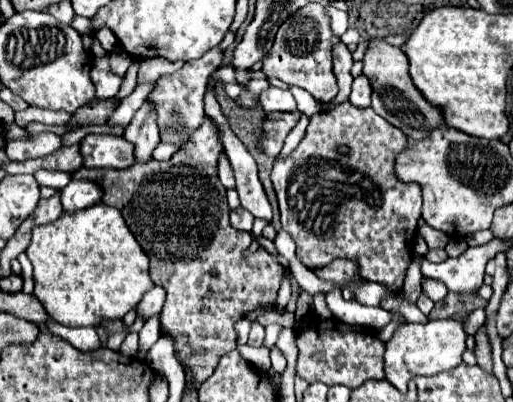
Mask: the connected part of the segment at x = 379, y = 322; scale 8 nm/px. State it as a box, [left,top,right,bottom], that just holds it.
[325,287,391,329]

